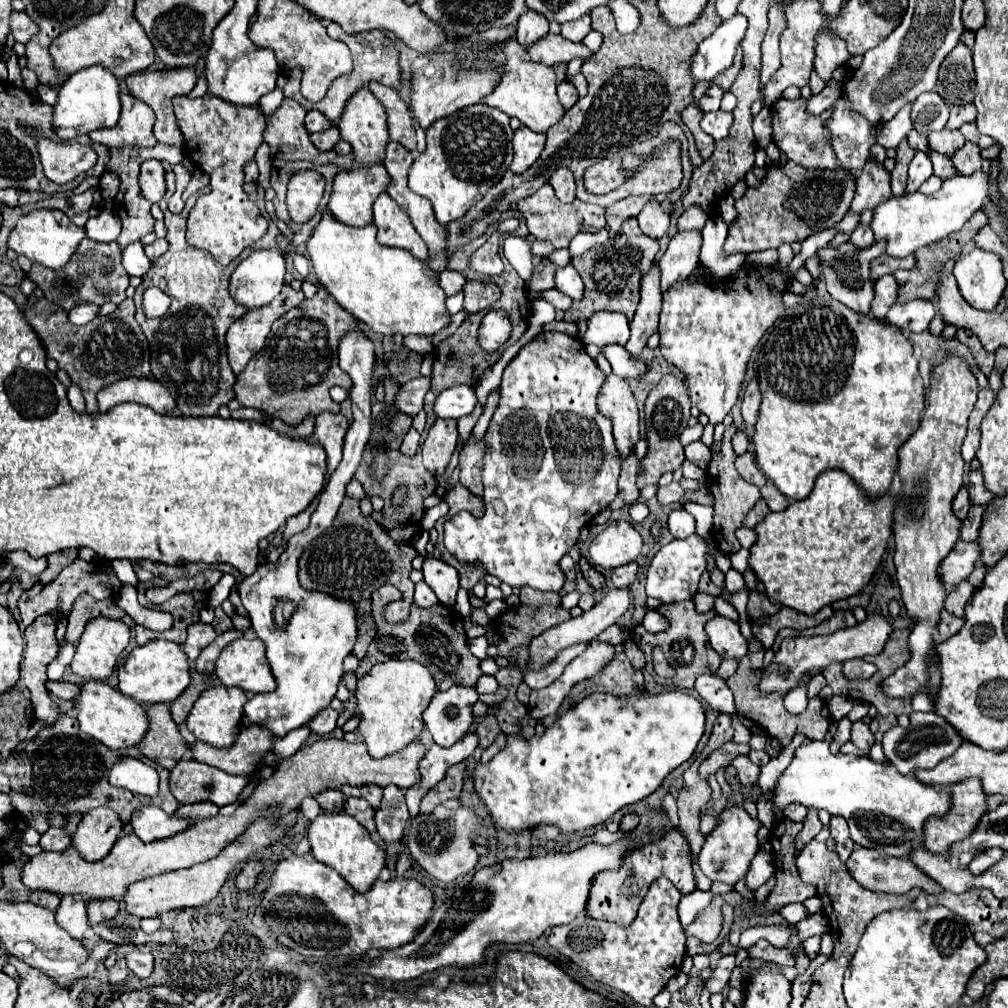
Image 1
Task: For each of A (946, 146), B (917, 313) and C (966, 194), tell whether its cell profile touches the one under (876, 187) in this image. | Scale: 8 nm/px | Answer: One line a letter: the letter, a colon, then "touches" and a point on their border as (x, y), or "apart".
A: apart
B: apart
C: touches (882, 203)

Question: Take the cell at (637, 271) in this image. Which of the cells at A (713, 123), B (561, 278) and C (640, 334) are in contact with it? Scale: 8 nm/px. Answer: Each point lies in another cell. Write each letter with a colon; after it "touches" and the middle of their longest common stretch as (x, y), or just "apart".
A: apart
B: touches (580, 279)
C: touches (639, 292)

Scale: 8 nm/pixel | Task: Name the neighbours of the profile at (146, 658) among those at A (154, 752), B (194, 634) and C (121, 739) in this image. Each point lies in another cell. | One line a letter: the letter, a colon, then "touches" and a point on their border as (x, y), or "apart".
A: touches (157, 702)
B: touches (186, 654)
C: touches (129, 697)

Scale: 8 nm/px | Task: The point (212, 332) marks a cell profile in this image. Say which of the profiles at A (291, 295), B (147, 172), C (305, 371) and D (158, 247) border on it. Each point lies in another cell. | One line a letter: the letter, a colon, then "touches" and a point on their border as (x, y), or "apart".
A: touches (225, 343)
B: touches (165, 187)
C: touches (233, 386)
D: touches (164, 252)

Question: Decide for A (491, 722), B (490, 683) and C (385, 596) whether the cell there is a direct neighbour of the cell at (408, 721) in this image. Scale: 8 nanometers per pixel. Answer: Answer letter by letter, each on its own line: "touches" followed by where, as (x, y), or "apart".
A: apart
B: apart
C: touches (404, 659)

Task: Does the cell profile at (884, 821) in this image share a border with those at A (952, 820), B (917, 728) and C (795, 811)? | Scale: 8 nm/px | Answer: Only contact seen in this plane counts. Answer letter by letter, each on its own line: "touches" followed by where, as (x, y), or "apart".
A: touches (933, 815)
B: touches (899, 771)
C: touches (795, 803)

